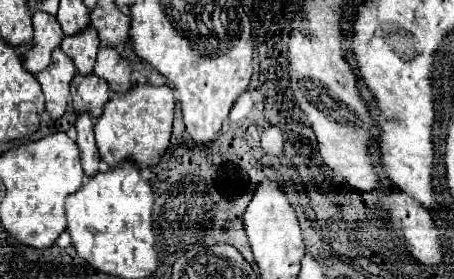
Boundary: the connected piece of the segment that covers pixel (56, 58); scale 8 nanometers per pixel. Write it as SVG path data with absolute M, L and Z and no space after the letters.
M60 47L58 51L54 51L50 67L36 75L46 95L46 109L52 115L52 119L58 119L66 111L66 105L70 101L68 87L74 75L76 75L74 63L70 63L70 57Z

